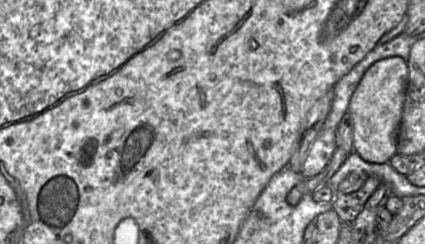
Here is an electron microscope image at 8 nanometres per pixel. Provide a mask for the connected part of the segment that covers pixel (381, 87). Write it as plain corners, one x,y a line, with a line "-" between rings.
399,56
375,62
363,75
349,103
354,123
353,152
365,161
386,163
397,153
397,138
401,125
408,64

